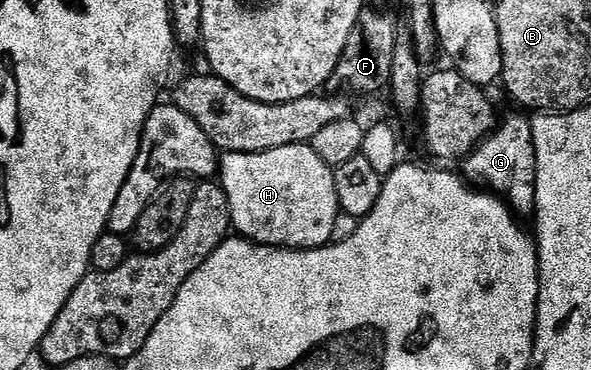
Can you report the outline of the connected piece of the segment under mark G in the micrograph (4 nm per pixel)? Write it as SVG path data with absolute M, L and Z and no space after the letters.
M509 114L506 118L504 115L493 131L459 162L459 173L470 186L496 194L518 216L532 215L537 208L535 136L531 136L530 119L521 114Z

